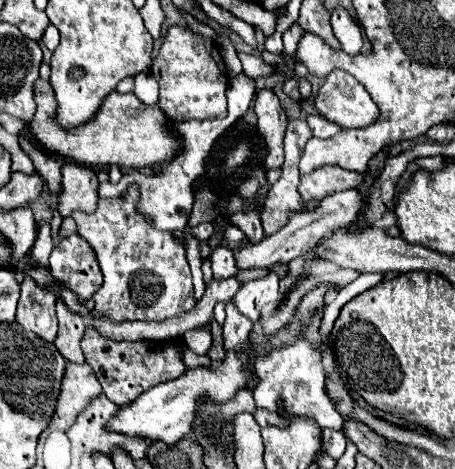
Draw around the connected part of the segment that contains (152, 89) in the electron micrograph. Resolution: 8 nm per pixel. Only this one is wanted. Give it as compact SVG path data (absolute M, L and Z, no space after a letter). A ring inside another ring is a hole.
M142 72L134 78L132 94L144 102L144 106L154 106L154 98L158 98L158 82L150 72Z

